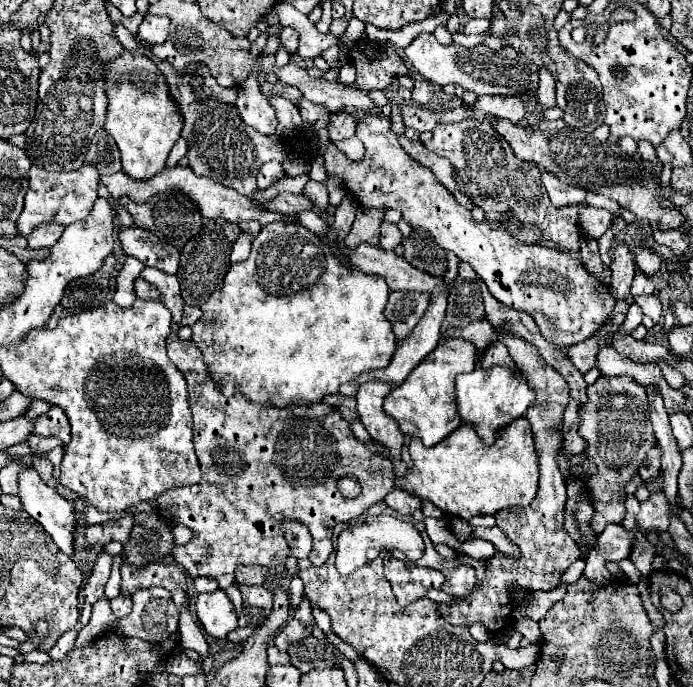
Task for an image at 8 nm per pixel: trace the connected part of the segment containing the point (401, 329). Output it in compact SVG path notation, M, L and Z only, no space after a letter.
M416 291L390 293L384 315L392 323L392 331L398 339L408 335L408 331L416 327L420 315L424 315L428 307L428 301L430 301L430 293L416 293Z

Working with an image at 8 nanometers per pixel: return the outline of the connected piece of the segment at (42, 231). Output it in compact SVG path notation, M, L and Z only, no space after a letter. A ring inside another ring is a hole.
M42 223L40 227L34 227L32 233L26 237L28 247L30 249L40 249L40 247L52 247L52 243L56 243L62 235L64 227L60 227L58 223Z

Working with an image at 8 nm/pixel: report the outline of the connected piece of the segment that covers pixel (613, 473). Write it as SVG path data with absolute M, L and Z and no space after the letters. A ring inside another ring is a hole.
M598 377L594 385L588 387L588 403L584 407L584 423L580 425L580 435L584 435L588 449L586 453L598 467L598 475L581 476L575 481L567 481L567 502L564 514L564 529L579 545L583 559L588 556L590 548L582 543L582 537L572 517L576 503L582 494L592 493L592 505L596 507L596 515L592 519L592 529L596 535L604 531L608 523L622 523L624 519L624 485L638 475L640 463L644 463L648 449L656 445L652 435L652 423L648 413L648 397L640 383L632 377Z

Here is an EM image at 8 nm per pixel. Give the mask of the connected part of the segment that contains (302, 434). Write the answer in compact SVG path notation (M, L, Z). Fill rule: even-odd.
M172 333L168 337L168 357L170 361L176 365L176 369L180 369L180 373L184 375L186 383L188 383L188 399L190 399L190 411L192 411L192 431L194 431L194 451L196 451L196 457L198 457L198 463L200 463L200 469L202 469L202 479L196 483L196 485L190 485L185 487L172 488L170 490L164 491L156 503L158 503L158 513L170 521L170 523L182 523L186 525L192 533L194 533L194 539L190 539L186 545L180 545L180 547L174 547L172 553L174 553L174 559L176 563L190 575L190 577L200 577L200 575L208 575L208 577L214 577L218 581L218 585L222 589L226 589L228 585L234 583L234 569L236 565L264 565L264 567L276 567L276 565L282 565L288 557L288 543L284 539L284 531L280 529L280 521L284 517L292 517L292 519L298 519L300 523L304 523L312 537L314 537L314 549L310 551L308 556L310 563L312 565L324 565L326 559L330 557L332 553L332 529L334 525L338 523L346 523L350 519L358 519L368 507L372 507L374 503L378 501L384 501L384 497L388 495L388 491L394 487L394 465L390 459L384 459L380 453L372 453L372 449L364 443L360 443L352 431L350 431L350 423L346 419L342 419L342 415L326 405L326 403L314 403L310 407L288 407L288 409L278 409L278 407L270 407L270 405L258 405L258 403L252 403L250 399L246 399L244 395L232 395L232 397L224 397L220 389L216 389L218 381L214 381L208 365L202 361L202 355L198 351L196 345L192 345L192 341L182 341L178 339L176 333ZM344 475L354 475L362 487L362 493L354 499L348 499L344 497L338 489L336 489L336 481L338 477L344 477Z

